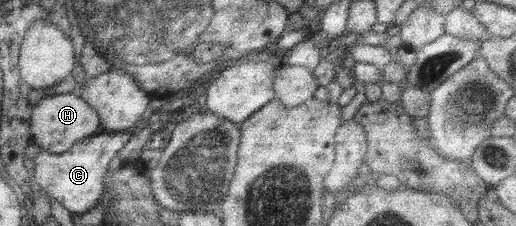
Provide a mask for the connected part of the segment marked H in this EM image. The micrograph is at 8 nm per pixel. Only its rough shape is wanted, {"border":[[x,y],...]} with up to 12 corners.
{"border":[[75,92],[37,102],[31,141],[59,155],[100,128]]}

